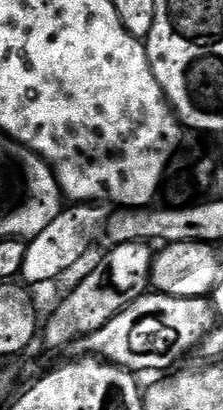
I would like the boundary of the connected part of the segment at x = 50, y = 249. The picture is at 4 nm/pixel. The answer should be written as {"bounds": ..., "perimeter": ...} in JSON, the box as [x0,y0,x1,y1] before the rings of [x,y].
{"bounds":[21,202,108,285],"perimeter":[[[74,202],[63,207],[58,216],[52,218],[52,222],[48,222],[48,226],[44,226],[44,230],[40,230],[40,234],[27,243],[21,279],[27,280],[27,285],[46,284],[72,271],[106,231],[108,212],[102,208],[105,207],[98,202]]]}

